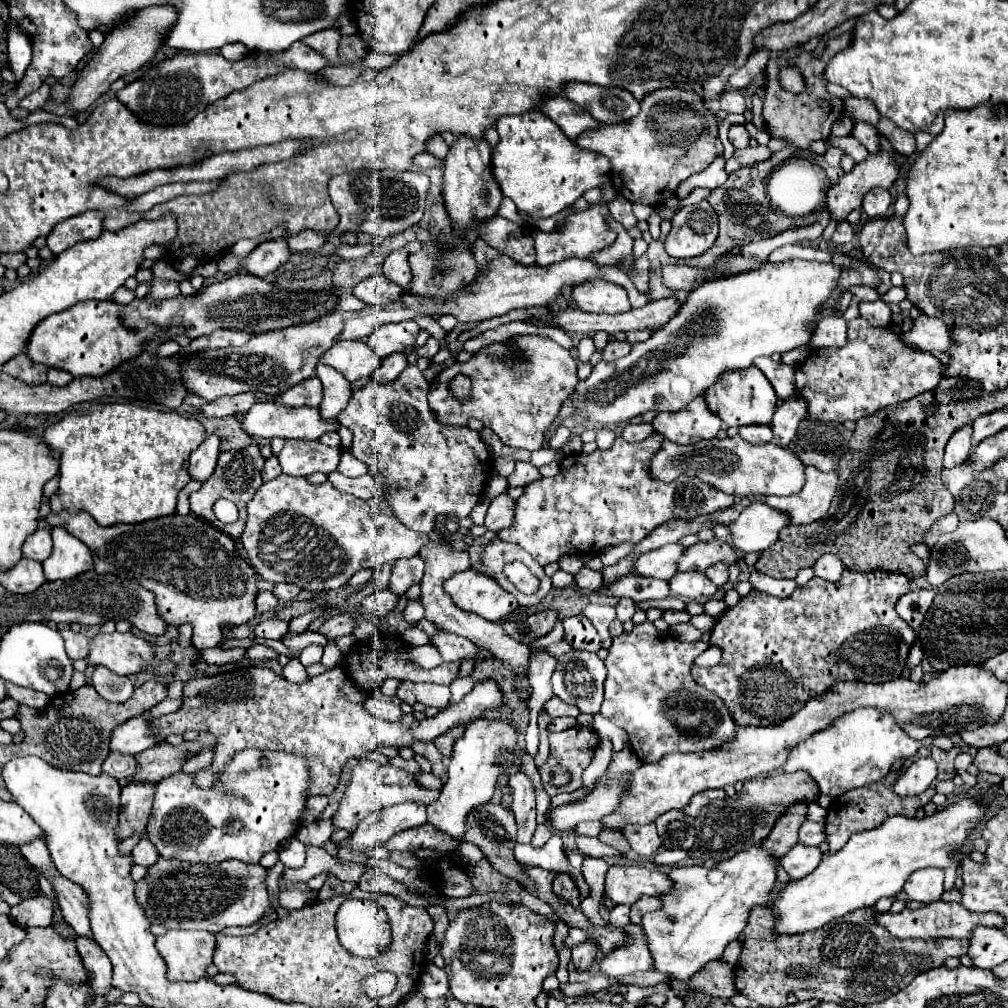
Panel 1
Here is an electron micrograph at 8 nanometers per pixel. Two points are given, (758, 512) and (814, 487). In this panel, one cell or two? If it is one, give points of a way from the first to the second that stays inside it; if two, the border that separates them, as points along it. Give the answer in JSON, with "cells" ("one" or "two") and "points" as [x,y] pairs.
{"cells":"two","points":[[763,498],[766,505],[771,506],[771,508],[783,511],[784,513],[787,513],[791,517],[792,525]]}

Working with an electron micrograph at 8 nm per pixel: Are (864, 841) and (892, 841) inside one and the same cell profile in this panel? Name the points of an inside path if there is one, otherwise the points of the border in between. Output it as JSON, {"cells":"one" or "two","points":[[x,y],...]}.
{"cells":"one","points":[[878,837]]}

